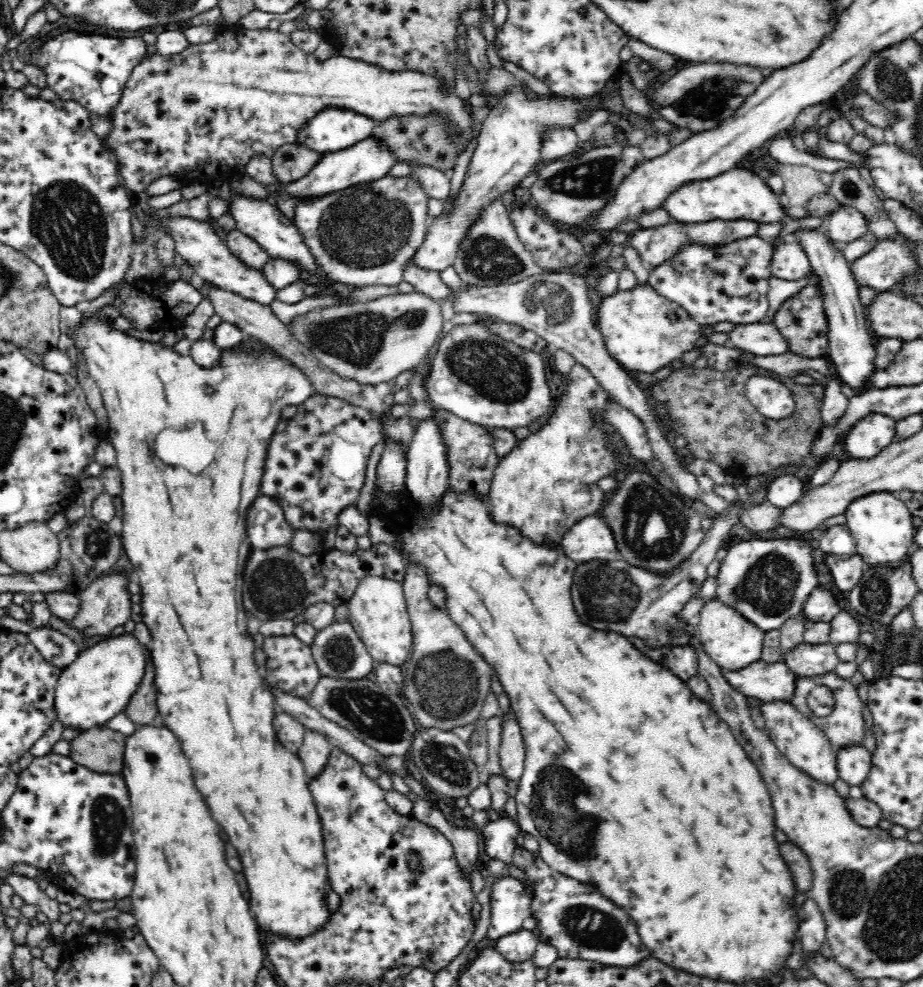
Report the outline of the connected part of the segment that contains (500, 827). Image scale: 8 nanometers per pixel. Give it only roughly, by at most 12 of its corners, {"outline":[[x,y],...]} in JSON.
{"outline":[[507,814],[481,830],[484,850],[510,863],[521,829]]}

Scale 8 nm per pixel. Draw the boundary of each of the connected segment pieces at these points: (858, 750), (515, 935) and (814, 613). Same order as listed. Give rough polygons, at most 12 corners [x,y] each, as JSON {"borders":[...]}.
{"borders":[[[861,744],[836,750],[838,776],[859,786],[870,772],[872,753]],[[522,928],[496,939],[510,962],[532,958],[538,935]],[[818,584],[804,600],[807,622],[830,623],[840,610],[832,592]]]}

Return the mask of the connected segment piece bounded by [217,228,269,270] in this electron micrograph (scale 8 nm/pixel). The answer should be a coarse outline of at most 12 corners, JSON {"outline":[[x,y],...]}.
{"outline":[[217,229],[227,247],[261,270],[266,249],[238,229]]}

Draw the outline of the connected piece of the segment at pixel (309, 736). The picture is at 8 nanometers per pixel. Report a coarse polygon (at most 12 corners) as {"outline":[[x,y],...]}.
{"outline":[[305,730],[298,755],[308,778],[318,776],[331,747],[323,734]]}

